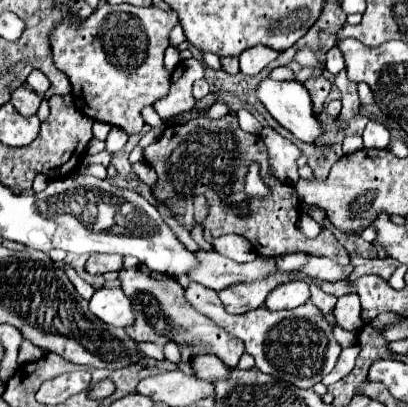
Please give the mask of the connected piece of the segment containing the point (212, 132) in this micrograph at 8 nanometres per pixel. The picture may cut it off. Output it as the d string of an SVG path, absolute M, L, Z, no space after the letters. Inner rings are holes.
M228 113L218 121L198 117L186 125L168 125L158 141L144 149L144 159L158 173L158 181L152 189L154 197L164 201L188 231L194 227L194 197L204 195L208 201L208 215L202 221L202 227L208 229L214 237L228 233L242 235L254 245L256 253L264 257L282 257L306 251L324 255L338 265L350 263L348 251L336 241L334 235L330 235L330 231L322 229L316 239L308 239L296 229L296 221L300 217L300 201L296 189L270 175L268 147L258 135L244 133L236 115ZM252 161L260 163L262 177L268 177L268 185L272 189L268 201L250 199L242 191L244 173Z

